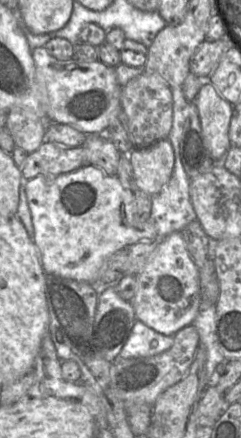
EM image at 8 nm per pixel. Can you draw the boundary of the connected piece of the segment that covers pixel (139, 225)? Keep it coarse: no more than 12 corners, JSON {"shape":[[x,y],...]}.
{"shape":[[87,164],[25,191],[46,274],[93,284],[158,236]]}

